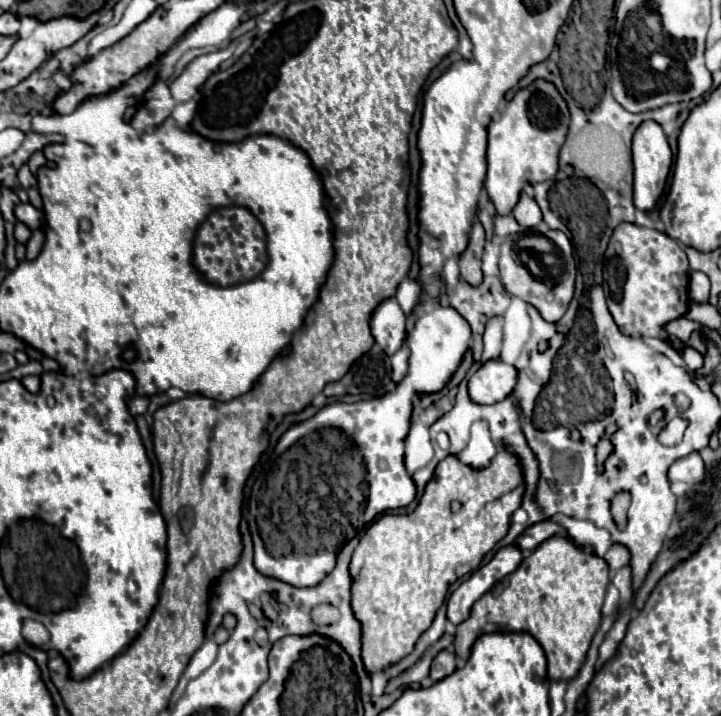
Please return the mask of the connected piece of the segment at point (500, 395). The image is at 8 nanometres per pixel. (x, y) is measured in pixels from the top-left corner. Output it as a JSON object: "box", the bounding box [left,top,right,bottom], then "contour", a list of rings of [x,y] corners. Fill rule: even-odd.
{"box":[469,359,517,405],"contour":[[[491,359],[469,379],[469,395],[475,403],[491,405],[509,397],[515,385],[517,369],[501,359]]]}

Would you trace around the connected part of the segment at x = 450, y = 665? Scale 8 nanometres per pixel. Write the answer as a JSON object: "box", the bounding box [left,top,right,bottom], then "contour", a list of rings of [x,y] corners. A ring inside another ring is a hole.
{"box":[431,651,457,683],"contour":[[[441,651],[435,659],[433,659],[433,665],[431,665],[431,679],[433,683],[449,677],[453,671],[457,669],[457,657],[449,651]]]}

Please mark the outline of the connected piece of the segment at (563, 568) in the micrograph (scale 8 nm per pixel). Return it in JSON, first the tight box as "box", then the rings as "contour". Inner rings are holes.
{"box":[453,535,609,681],"contour":[[[559,535],[551,537],[545,543],[541,543],[537,549],[533,549],[531,555],[527,555],[523,559],[521,567],[507,577],[505,587],[497,597],[487,593],[473,605],[469,619],[465,619],[463,623],[457,625],[455,643],[453,643],[455,645],[455,655],[461,657],[463,661],[467,661],[469,655],[471,655],[473,643],[483,633],[507,633],[507,631],[529,633],[543,647],[543,651],[547,655],[547,661],[551,661],[549,679],[551,681],[571,681],[579,673],[579,669],[585,661],[587,649],[591,645],[591,639],[593,639],[595,631],[599,629],[601,605],[603,605],[603,599],[605,599],[607,583],[609,583],[609,567],[603,559],[599,559],[593,553],[579,551],[565,537],[559,537]]]}

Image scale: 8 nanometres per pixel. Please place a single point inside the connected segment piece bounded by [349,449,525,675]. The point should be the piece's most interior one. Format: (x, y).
(402, 568)

